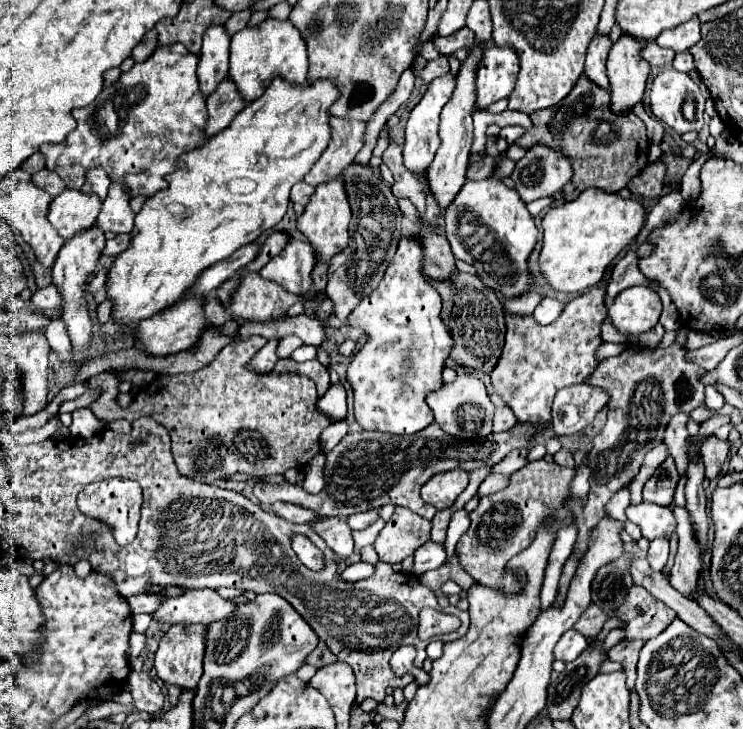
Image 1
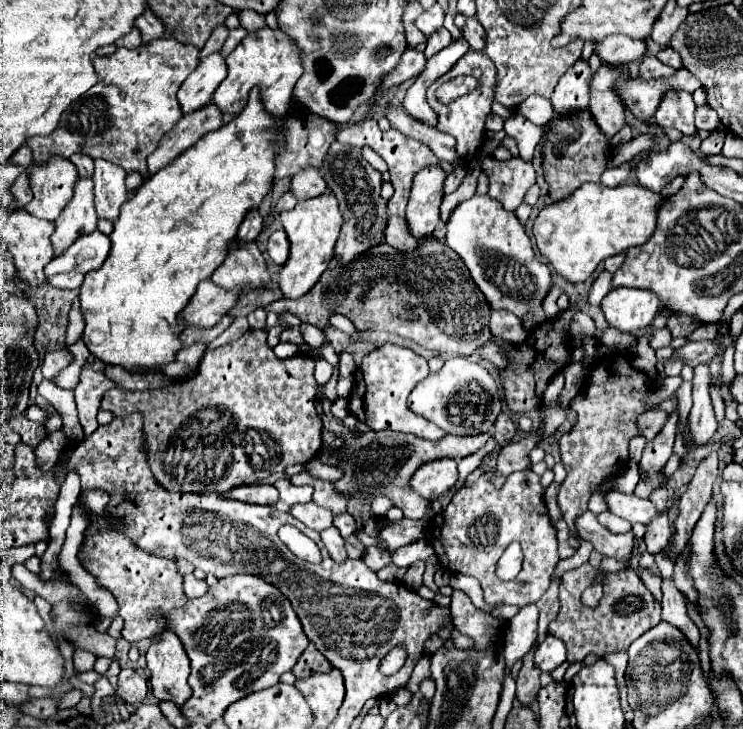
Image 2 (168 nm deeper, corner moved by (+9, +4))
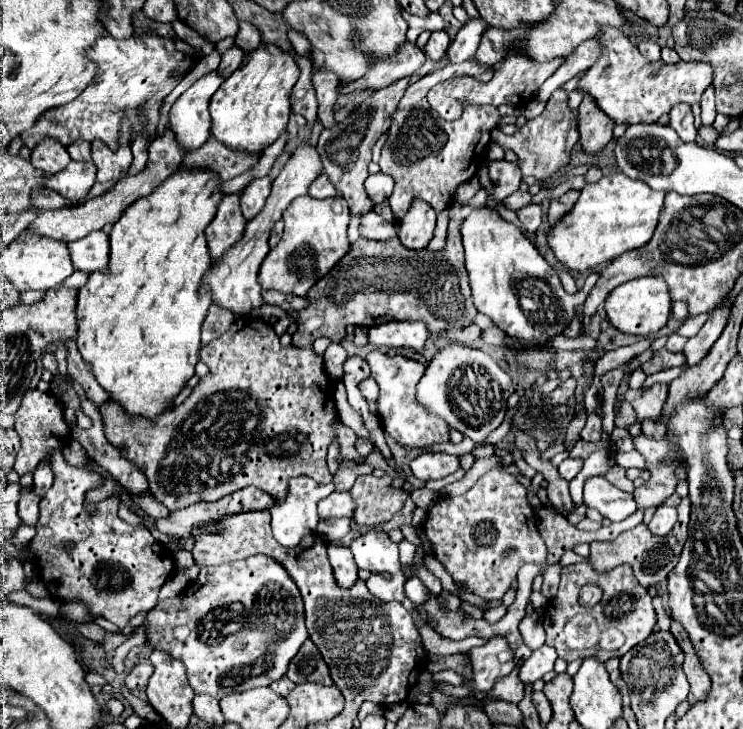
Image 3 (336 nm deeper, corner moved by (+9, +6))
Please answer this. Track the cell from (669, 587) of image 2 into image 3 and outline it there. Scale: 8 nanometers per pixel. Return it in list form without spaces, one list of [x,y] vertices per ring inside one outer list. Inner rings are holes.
[[[672,619],[672,625],[670,625],[670,631],[672,635],[676,637],[678,645],[682,647],[684,651],[684,673],[688,677],[688,683],[690,683],[690,695],[688,695],[688,703],[690,707],[698,701],[704,701],[708,697],[708,691],[710,691],[710,677],[708,673],[702,669],[700,665],[700,659],[698,659],[698,653],[686,633],[686,629],[682,629],[682,625]]]

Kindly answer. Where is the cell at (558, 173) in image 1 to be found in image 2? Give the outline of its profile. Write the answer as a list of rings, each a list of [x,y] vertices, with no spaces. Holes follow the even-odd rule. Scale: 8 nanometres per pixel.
[[[492,157],[482,159],[482,171],[488,175],[492,199],[500,201],[506,211],[514,211],[524,193],[536,183],[536,173],[532,163],[526,163],[518,157],[510,161],[496,161]]]

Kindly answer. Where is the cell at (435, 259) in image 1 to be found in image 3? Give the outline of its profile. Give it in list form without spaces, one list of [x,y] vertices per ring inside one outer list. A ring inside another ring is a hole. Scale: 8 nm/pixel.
[[[366,213],[366,217],[362,217],[360,221],[360,235],[368,237],[368,239],[390,239],[396,237],[398,233],[398,225],[392,221],[384,221],[382,215],[378,213]]]

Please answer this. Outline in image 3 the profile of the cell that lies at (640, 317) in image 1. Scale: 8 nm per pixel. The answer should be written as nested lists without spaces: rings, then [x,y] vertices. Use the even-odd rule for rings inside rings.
[[[640,277],[640,279],[628,281],[616,287],[606,297],[608,321],[622,333],[630,333],[630,335],[650,335],[660,327],[664,327],[670,315],[670,307],[672,307],[672,301],[670,301],[668,289],[660,277]]]

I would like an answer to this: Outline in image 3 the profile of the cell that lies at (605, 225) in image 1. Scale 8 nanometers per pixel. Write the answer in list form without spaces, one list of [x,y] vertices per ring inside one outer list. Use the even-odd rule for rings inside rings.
[[[624,173],[606,175],[598,183],[590,183],[582,189],[582,195],[576,201],[576,205],[572,207],[572,211],[568,211],[566,217],[562,217],[554,227],[550,227],[546,241],[552,249],[552,253],[556,255],[556,259],[570,271],[584,273],[588,269],[602,267],[602,265],[610,263],[612,259],[620,257],[622,253],[626,253],[630,249],[638,249],[650,241],[650,237],[658,225],[658,215],[662,211],[664,195],[666,195],[664,191],[654,191],[644,181],[630,179]]]

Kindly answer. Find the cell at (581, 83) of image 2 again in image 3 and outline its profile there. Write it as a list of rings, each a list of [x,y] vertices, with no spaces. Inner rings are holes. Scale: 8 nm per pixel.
[[[558,87],[552,93],[540,117],[530,119],[514,135],[504,135],[500,129],[494,129],[492,141],[496,141],[502,149],[512,149],[518,155],[518,165],[524,175],[534,175],[540,181],[552,177],[570,161],[570,149],[578,141],[578,115],[568,107],[568,93],[564,91],[564,87]]]

